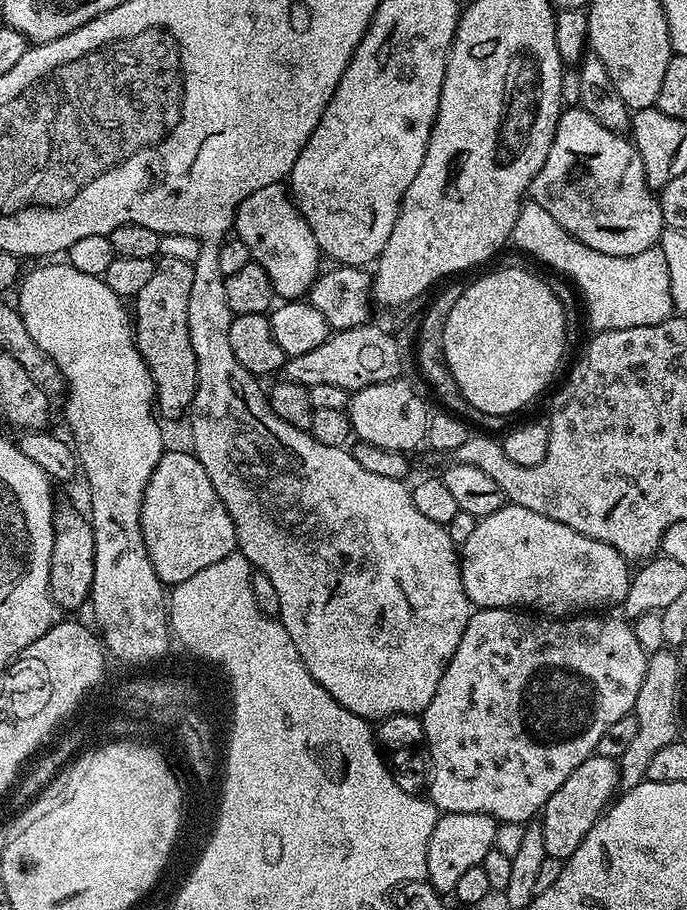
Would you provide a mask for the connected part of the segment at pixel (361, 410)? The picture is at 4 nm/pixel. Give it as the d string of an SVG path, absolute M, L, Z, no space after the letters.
M404 378L378 382L374 386L358 389L351 393L346 411L357 441L405 454L412 454L419 444L425 443L430 408L424 405L423 398Z

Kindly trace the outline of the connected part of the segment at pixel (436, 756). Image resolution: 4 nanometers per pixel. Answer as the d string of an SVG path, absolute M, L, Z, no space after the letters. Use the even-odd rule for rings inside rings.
M481 608L473 611L466 622L466 630L462 634L462 642L458 642L458 650L454 650L454 658L446 666L442 674L442 682L438 682L438 690L434 698L430 698L430 706L422 713L424 721L424 737L428 743L430 757L430 779L426 784L426 796L441 813L478 814L491 816L497 822L520 823L531 821L543 813L546 802L586 758L596 751L602 734L618 718L629 715L636 707L638 690L642 690L642 678L646 678L646 666L649 653L638 646L638 638L634 634L631 623L620 620L603 620L600 614L576 614L571 618L545 618L540 614L529 614L524 610L511 608Z

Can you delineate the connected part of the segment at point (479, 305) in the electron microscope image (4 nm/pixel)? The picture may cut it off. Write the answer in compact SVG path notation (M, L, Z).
M504 268L501 272L492 272L489 276L484 276L481 280L474 281L472 285L469 283L465 287L458 302L454 302L454 310L450 310L450 318L446 318L446 330L440 337L444 343L444 360L448 364L454 382L458 382L458 390L462 390L466 402L470 402L470 406L486 414L511 417L512 412L526 407L551 382L552 375L555 374L556 367L564 356L564 304L556 297L555 290L546 281L539 280L534 273L523 272L520 268Z

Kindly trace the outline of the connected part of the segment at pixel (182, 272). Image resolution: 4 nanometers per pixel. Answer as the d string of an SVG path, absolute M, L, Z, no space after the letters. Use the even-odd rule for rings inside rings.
M160 256L156 260L153 276L146 282L146 287L134 297L136 348L152 375L152 385L156 387L154 404L165 421L176 420L179 416L181 419L191 408L196 393L196 359L190 346L186 314L192 279L194 274L191 263L179 258Z

